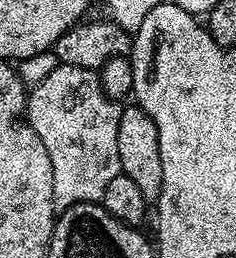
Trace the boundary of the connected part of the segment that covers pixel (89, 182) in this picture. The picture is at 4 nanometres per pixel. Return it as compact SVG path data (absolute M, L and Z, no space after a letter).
M60 64L53 66L52 70L35 87L33 85L30 87L27 96L26 116L27 123L33 128L33 132L37 132L37 136L41 136L41 144L45 144L45 152L49 152L49 164L53 164L53 200L55 201L56 211L62 212L69 209L70 206L76 206L82 202L102 203L106 186L111 183L113 176L120 174L121 156L117 156L117 124L119 123L120 107L108 98L106 92L102 90L102 82L96 71Z

